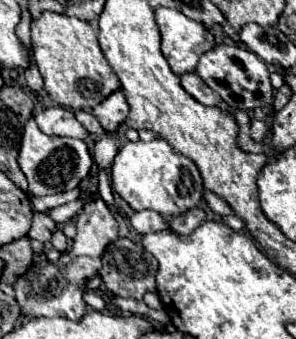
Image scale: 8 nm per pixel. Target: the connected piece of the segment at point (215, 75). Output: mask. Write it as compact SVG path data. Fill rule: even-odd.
M227 44L215 46L213 50L205 52L199 58L195 72L233 110L237 110L237 108L239 110L265 108L273 102L273 86L269 82L267 64L255 52L251 52L243 46L227 46Z

